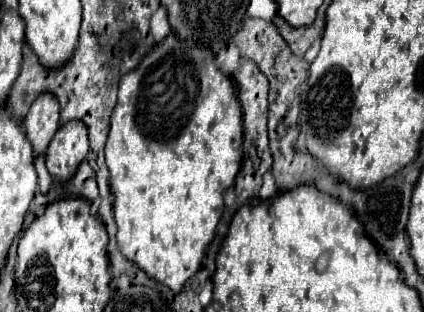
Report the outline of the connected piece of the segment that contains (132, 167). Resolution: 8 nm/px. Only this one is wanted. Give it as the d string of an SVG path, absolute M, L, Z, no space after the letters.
M168 36L162 44L154 46L148 56L140 62L140 66L134 72L128 72L120 78L120 88L118 88L118 104L112 110L110 118L110 132L106 140L106 164L110 170L110 190L114 194L114 214L116 214L116 224L118 224L118 248L124 254L126 260L134 262L148 278L166 284L174 294L178 294L184 286L184 282L198 272L200 262L204 258L206 246L214 240L216 226L222 218L224 212L224 190L234 186L234 178L240 170L242 162L242 110L238 104L236 88L230 78L226 78L220 68L214 62L214 54L210 50L204 50L202 46L196 46L192 42L182 42L178 36Z

